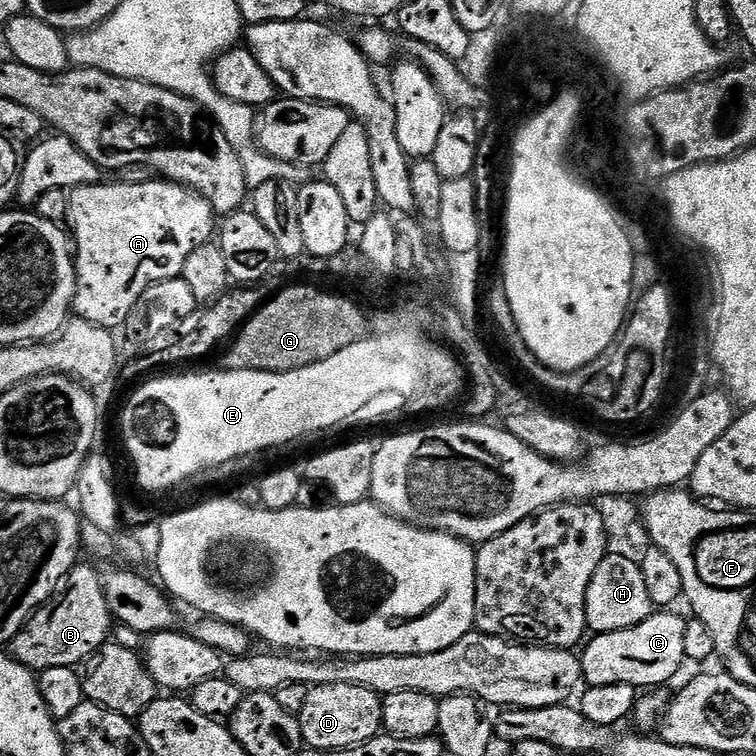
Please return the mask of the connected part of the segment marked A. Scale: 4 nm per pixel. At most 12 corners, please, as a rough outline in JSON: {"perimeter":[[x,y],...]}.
{"perimeter":[[163,178],[71,189],[72,310],[119,329],[213,239]]}

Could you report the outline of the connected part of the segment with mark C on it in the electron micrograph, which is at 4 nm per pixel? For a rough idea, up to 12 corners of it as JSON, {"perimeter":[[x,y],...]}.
{"perimeter":[[656,610],[583,645],[590,688],[659,689],[686,661],[688,620]]}

